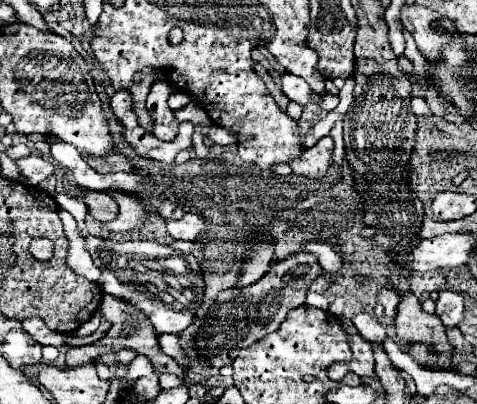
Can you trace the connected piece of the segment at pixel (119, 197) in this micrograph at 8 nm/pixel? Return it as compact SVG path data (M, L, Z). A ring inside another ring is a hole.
M109 189L107 193L115 199L115 203L119 205L119 211L121 211L115 221L103 223L107 231L113 231L113 233L129 231L151 219L151 211L147 211L145 205L137 197L125 193L123 189Z

